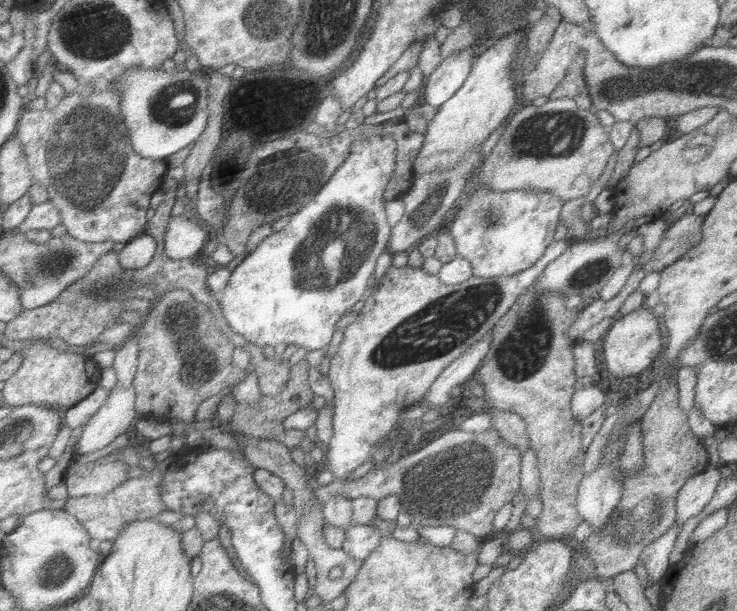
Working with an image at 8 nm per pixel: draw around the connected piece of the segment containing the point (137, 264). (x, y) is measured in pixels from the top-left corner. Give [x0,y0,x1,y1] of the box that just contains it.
[119,234,159,270]

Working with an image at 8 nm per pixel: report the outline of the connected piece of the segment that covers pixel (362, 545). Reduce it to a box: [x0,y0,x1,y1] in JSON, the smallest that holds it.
[343,526,383,560]

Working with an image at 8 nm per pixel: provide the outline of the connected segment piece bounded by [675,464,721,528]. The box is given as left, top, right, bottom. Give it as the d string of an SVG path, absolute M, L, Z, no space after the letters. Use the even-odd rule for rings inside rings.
M707 466L697 476L689 478L677 494L677 526L681 528L689 518L701 516L703 508L711 502L717 484L721 482L719 466Z

